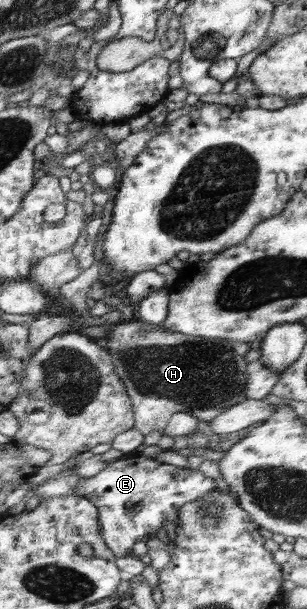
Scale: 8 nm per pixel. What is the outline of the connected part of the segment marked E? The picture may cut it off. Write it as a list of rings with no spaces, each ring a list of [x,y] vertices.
[[[137,451],[124,454],[119,459],[109,461],[104,469],[93,477],[83,478],[73,474],[73,469],[86,459],[93,457],[93,453],[81,452],[76,462],[64,468],[64,471],[47,479],[35,489],[40,500],[55,496],[81,496],[92,500],[99,512],[99,528],[103,542],[117,554],[125,557],[131,553],[131,547],[137,541],[149,541],[159,533],[165,521],[177,525],[179,511],[183,505],[199,501],[201,497],[217,491],[215,480],[205,477],[199,470],[189,470],[161,463],[145,457]]]

